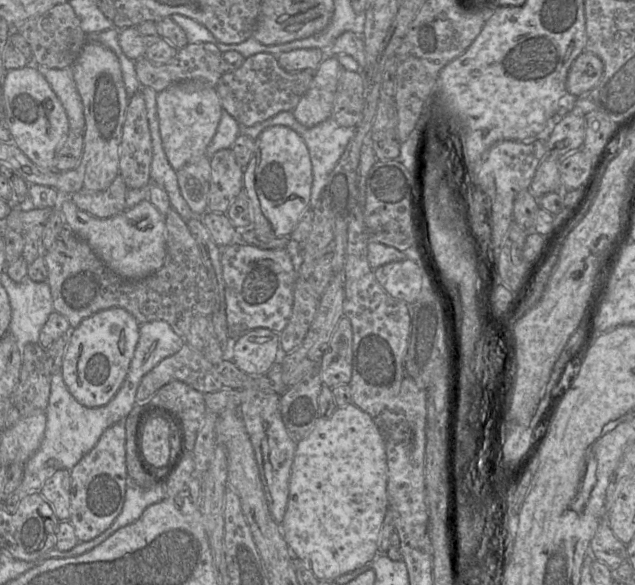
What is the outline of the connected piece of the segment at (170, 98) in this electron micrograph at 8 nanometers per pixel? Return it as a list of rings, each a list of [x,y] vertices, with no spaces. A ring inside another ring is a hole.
[[[185,80],[157,93],[157,114],[162,144],[175,171],[192,159],[202,156],[214,137],[221,119],[222,106],[216,86],[203,80]]]

